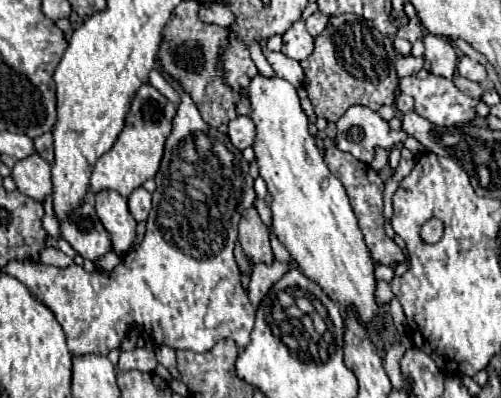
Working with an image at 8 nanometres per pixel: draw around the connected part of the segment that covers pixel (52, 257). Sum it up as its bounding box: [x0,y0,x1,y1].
[40,247,72,267]

